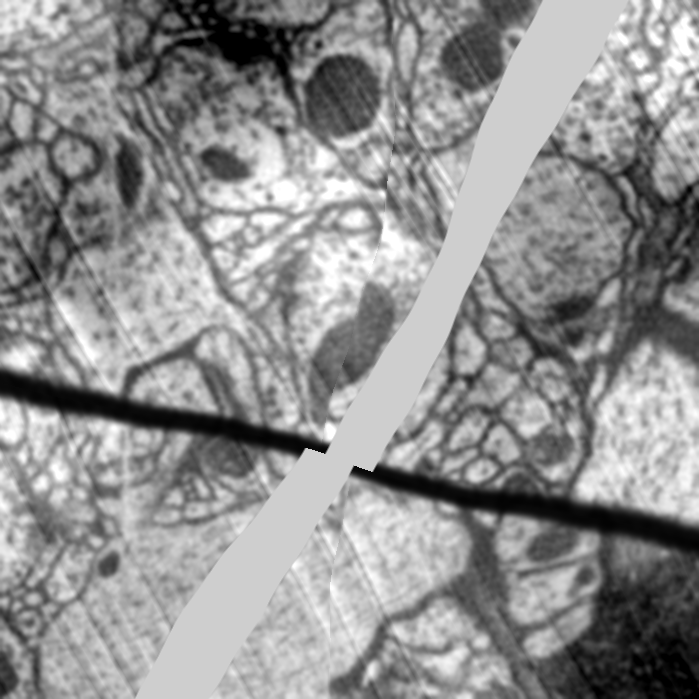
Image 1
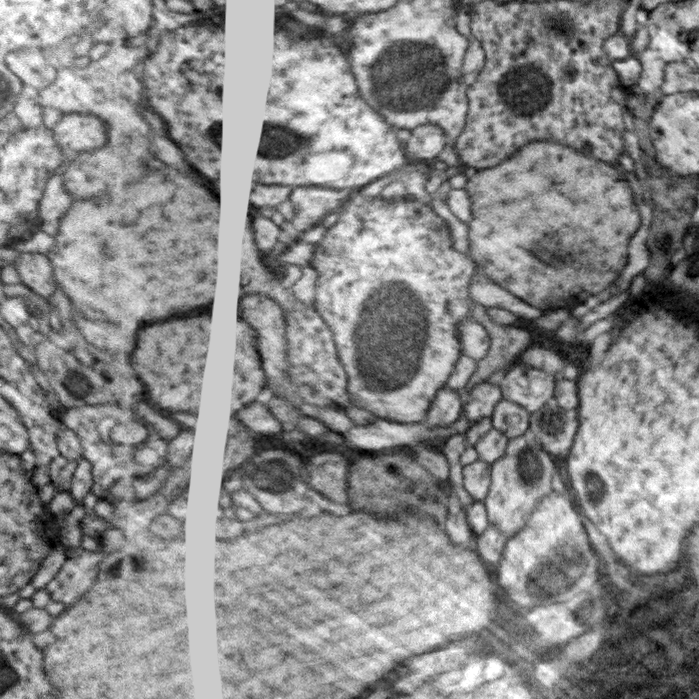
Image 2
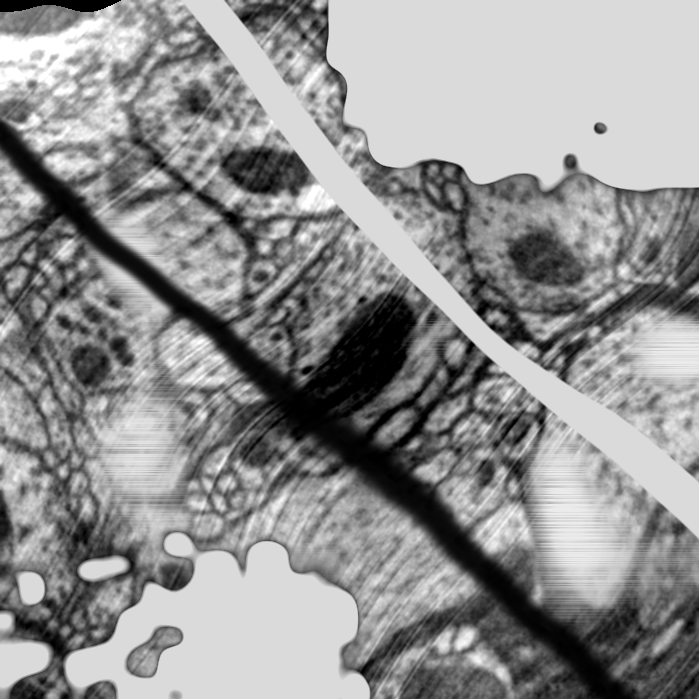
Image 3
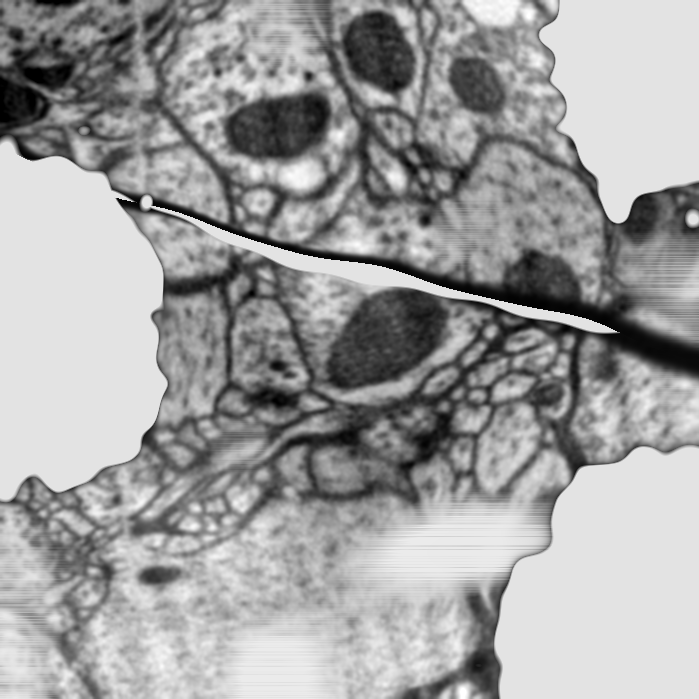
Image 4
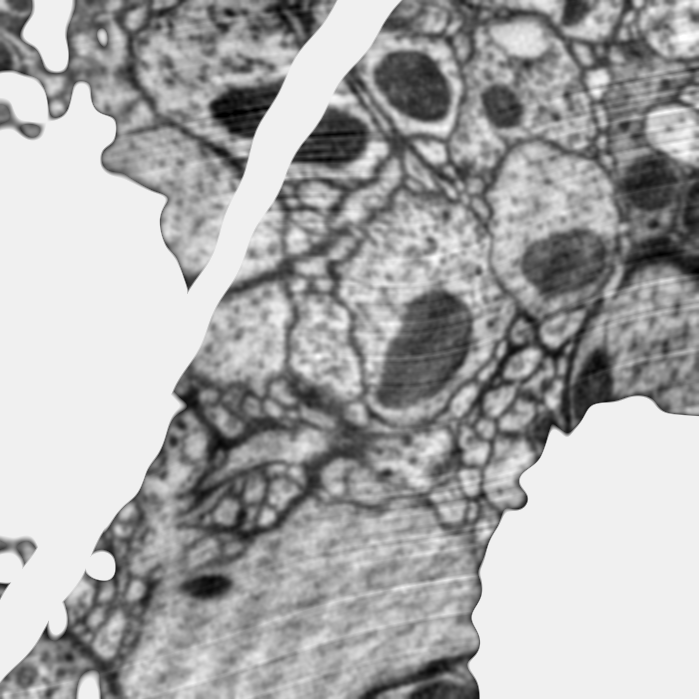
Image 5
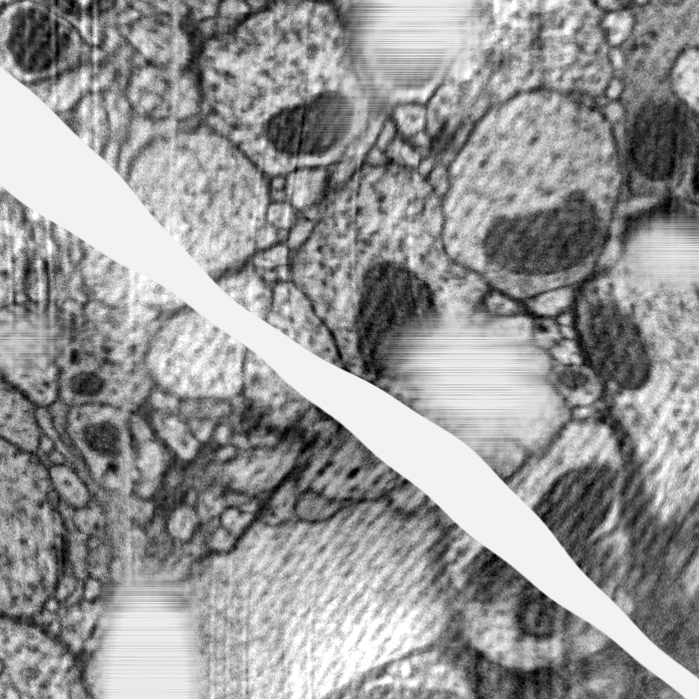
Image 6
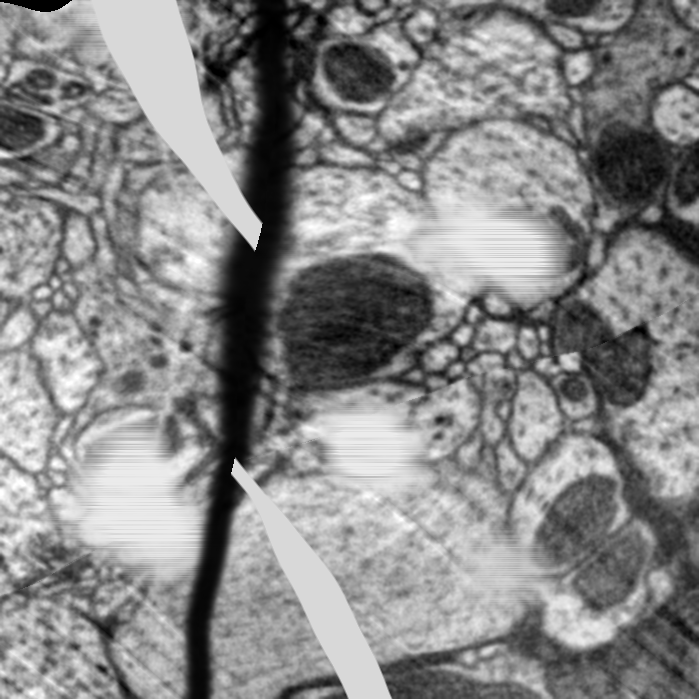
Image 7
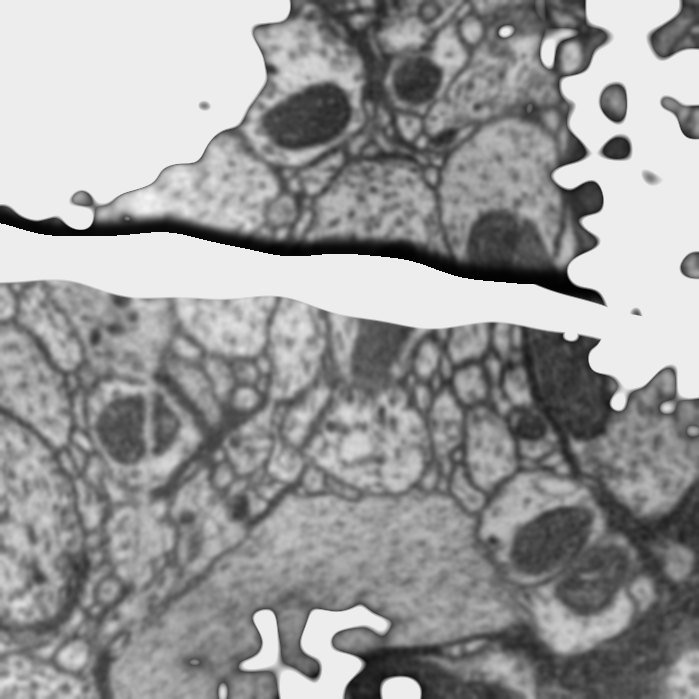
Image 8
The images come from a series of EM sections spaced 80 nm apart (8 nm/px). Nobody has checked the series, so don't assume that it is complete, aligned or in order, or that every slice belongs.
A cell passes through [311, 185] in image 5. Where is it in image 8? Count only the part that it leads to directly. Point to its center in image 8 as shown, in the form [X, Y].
[317, 179]

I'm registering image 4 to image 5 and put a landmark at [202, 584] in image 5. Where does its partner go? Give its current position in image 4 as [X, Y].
[171, 573]

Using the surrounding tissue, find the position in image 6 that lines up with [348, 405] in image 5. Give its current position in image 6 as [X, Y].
[304, 421]

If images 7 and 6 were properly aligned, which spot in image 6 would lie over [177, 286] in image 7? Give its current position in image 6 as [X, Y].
[122, 299]

